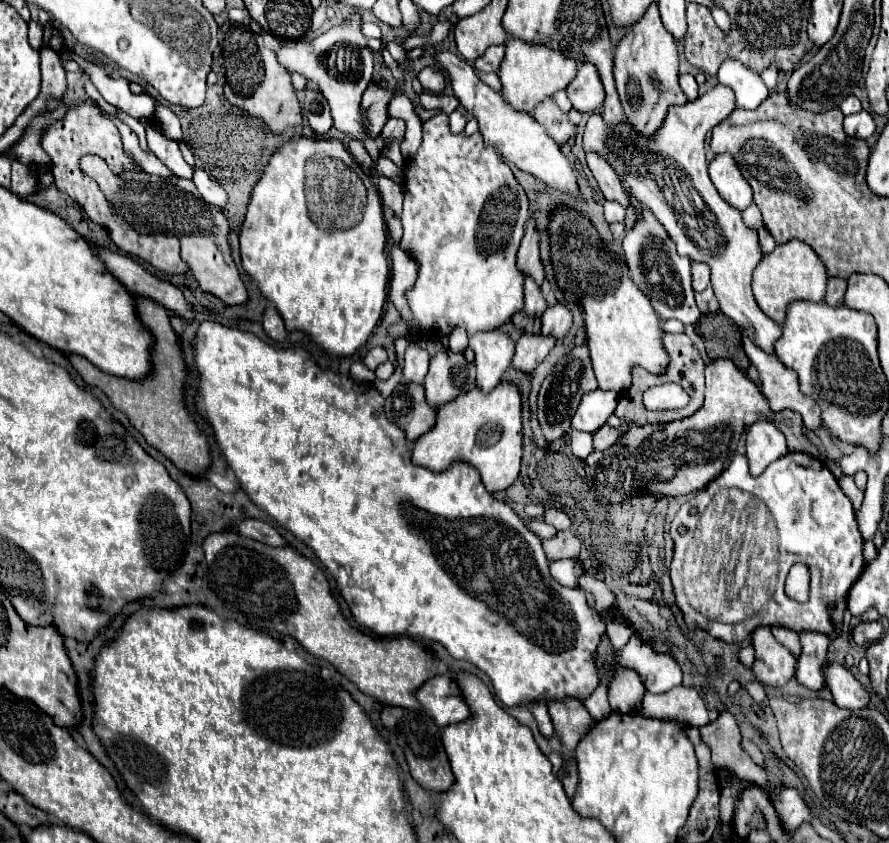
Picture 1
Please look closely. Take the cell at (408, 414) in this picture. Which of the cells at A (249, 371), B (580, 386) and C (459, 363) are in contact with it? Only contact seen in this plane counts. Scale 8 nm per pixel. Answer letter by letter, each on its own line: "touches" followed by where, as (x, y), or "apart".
A: touches (395, 424)
B: apart
C: touches (426, 399)

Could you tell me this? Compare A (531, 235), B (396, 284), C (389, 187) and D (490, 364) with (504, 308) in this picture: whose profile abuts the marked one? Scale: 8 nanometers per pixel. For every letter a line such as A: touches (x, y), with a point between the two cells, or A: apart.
A: touches (519, 246)
B: touches (408, 303)
C: touches (403, 201)
D: touches (484, 330)

